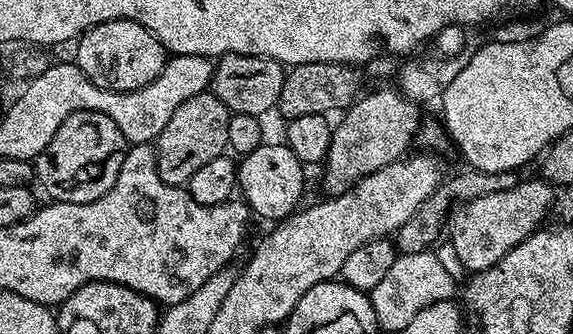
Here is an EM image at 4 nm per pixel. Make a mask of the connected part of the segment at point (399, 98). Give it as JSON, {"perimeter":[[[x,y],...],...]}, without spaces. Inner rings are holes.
{"perimeter":[[[376,89],[348,106],[344,117],[335,122],[328,156],[322,162],[324,189],[329,198],[350,191],[355,184],[382,167],[393,165],[409,152],[408,147],[417,138],[422,124],[421,106],[405,97],[399,89]]]}

